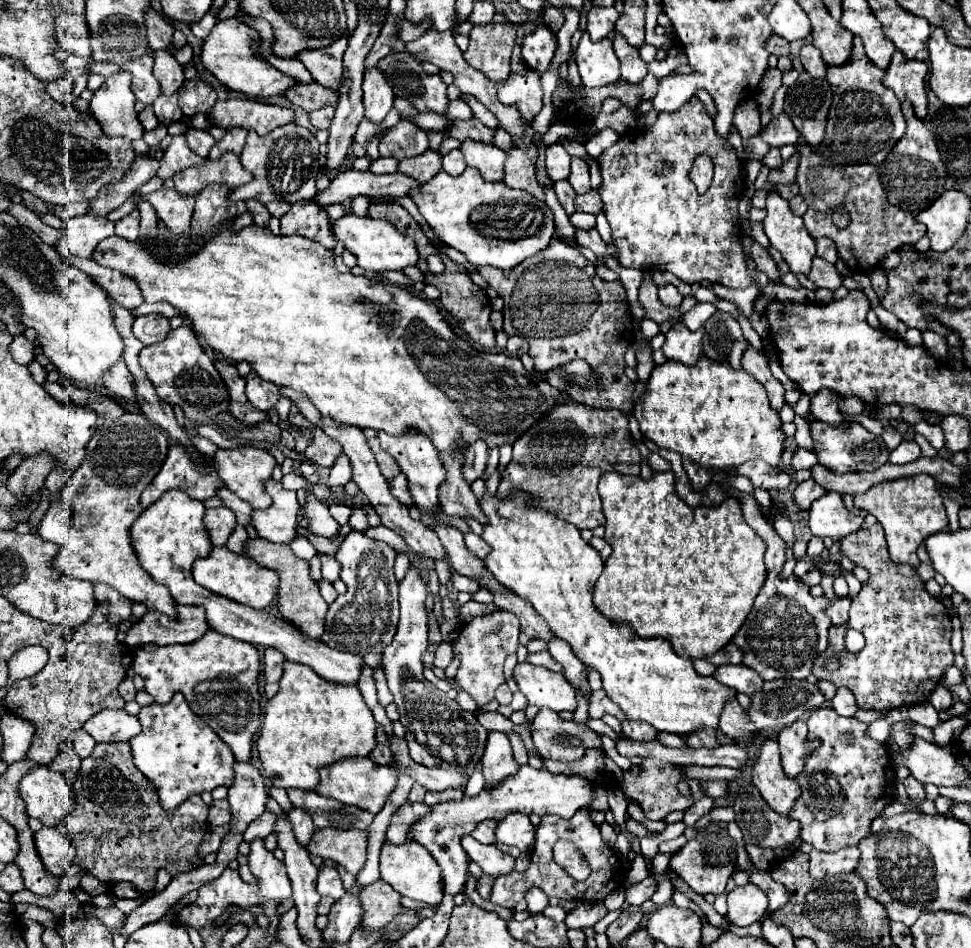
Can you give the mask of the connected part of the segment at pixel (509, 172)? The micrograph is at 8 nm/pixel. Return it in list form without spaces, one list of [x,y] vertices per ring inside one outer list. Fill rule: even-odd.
[[[517,145],[507,153],[503,181],[513,189],[523,189],[531,193],[537,201],[543,201],[543,189],[535,177],[535,165],[529,155],[523,153]]]

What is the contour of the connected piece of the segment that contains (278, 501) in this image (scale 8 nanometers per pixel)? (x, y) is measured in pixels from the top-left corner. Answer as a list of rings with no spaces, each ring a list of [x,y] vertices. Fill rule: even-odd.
[[[265,481],[265,491],[273,499],[267,509],[253,509],[251,523],[257,535],[271,543],[289,543],[295,535],[299,501],[295,491],[287,491],[279,481]]]

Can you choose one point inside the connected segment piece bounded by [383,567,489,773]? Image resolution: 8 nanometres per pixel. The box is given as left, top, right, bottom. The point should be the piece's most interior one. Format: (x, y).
(440, 734)

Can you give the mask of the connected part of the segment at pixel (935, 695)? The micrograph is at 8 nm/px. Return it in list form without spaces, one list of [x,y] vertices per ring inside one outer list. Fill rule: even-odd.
[[[939,685],[939,687],[931,693],[929,701],[931,701],[931,705],[933,705],[937,711],[947,711],[947,709],[951,709],[951,705],[953,705],[951,693],[949,693],[943,685]]]

